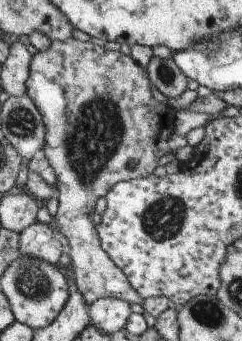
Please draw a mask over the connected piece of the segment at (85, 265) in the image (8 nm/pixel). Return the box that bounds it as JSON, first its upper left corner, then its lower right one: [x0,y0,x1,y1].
[24,40,174,305]

